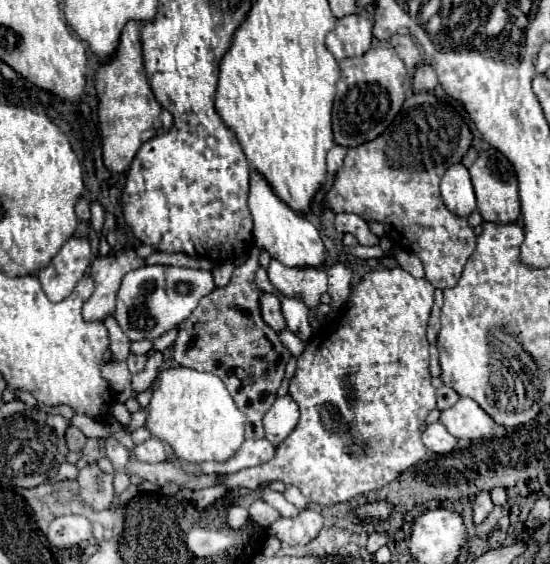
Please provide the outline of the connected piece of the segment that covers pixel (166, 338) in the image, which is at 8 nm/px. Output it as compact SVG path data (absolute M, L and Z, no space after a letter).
M172 328L170 332L164 332L158 340L154 340L154 342L152 342L152 344L154 344L154 346L152 346L152 350L166 350L170 344L174 344L174 340L176 340L178 332L180 332L178 328Z

